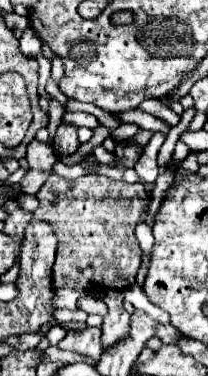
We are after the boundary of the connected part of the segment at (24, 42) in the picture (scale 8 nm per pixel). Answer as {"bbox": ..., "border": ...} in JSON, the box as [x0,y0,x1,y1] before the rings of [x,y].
{"bbox":[21,28,41,56],"border":[[[27,28],[21,36],[21,52],[25,52],[25,56],[39,56],[41,52],[41,40],[39,36],[35,34],[33,28]]]}

